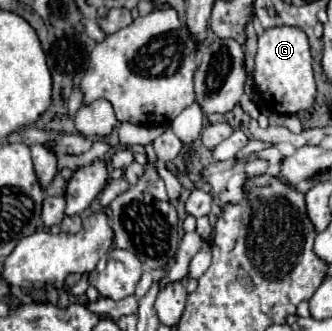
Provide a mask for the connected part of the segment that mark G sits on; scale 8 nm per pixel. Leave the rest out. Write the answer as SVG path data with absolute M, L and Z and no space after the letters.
M292 26L268 28L264 30L262 36L258 36L254 86L256 94L264 100L264 104L278 114L298 114L314 104L316 84L312 74L312 56L308 38L300 28Z

